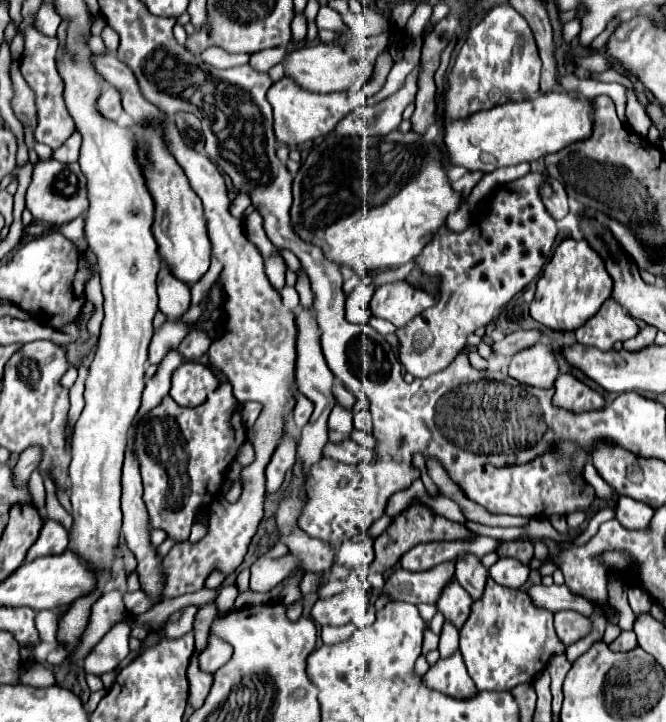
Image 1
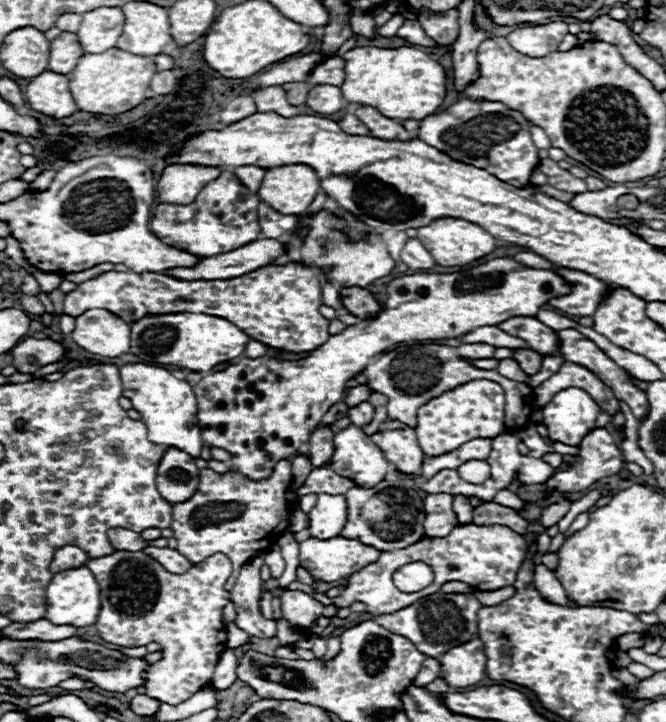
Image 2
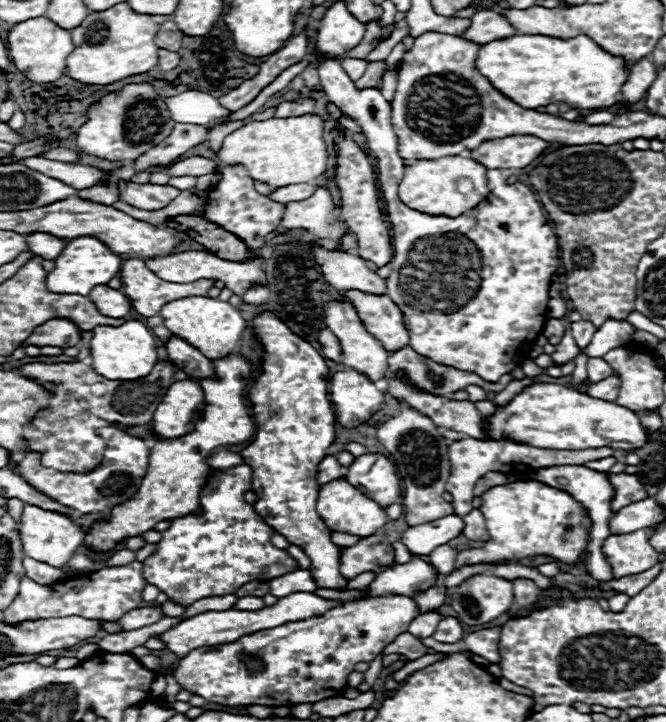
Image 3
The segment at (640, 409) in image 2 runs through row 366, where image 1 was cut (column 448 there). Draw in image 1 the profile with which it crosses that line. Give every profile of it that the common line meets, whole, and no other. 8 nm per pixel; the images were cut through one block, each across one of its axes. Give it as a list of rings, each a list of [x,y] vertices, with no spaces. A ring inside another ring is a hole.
[[[454,580],[448,584],[448,588],[444,588],[440,600],[438,600],[438,610],[444,614],[444,618],[448,622],[452,622],[458,630],[460,626],[464,626],[464,622],[468,620],[470,614],[470,606],[472,606],[472,598],[470,594]]]

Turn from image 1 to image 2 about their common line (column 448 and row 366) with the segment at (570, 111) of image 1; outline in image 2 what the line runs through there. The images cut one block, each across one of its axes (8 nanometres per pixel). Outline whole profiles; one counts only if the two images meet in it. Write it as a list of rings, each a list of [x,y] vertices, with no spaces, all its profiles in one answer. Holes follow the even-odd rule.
[[[126,364],[120,368],[120,380],[124,386],[124,396],[132,402],[134,410],[142,414],[142,422],[148,428],[148,438],[154,444],[176,446],[186,454],[200,458],[202,438],[196,422],[196,396],[192,386],[186,380],[172,376],[162,366],[150,364]]]

